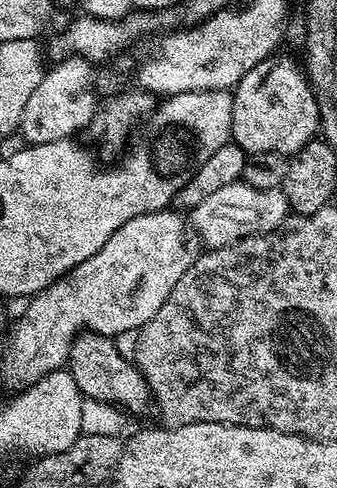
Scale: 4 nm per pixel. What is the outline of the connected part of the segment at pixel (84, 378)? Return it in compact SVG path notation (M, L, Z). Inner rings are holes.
M78 333L71 343L67 368L77 380L79 391L93 401L106 401L109 405L118 405L129 413L141 413L150 408L149 388L138 371L136 364L128 356L117 350L118 342L112 337L98 333Z

